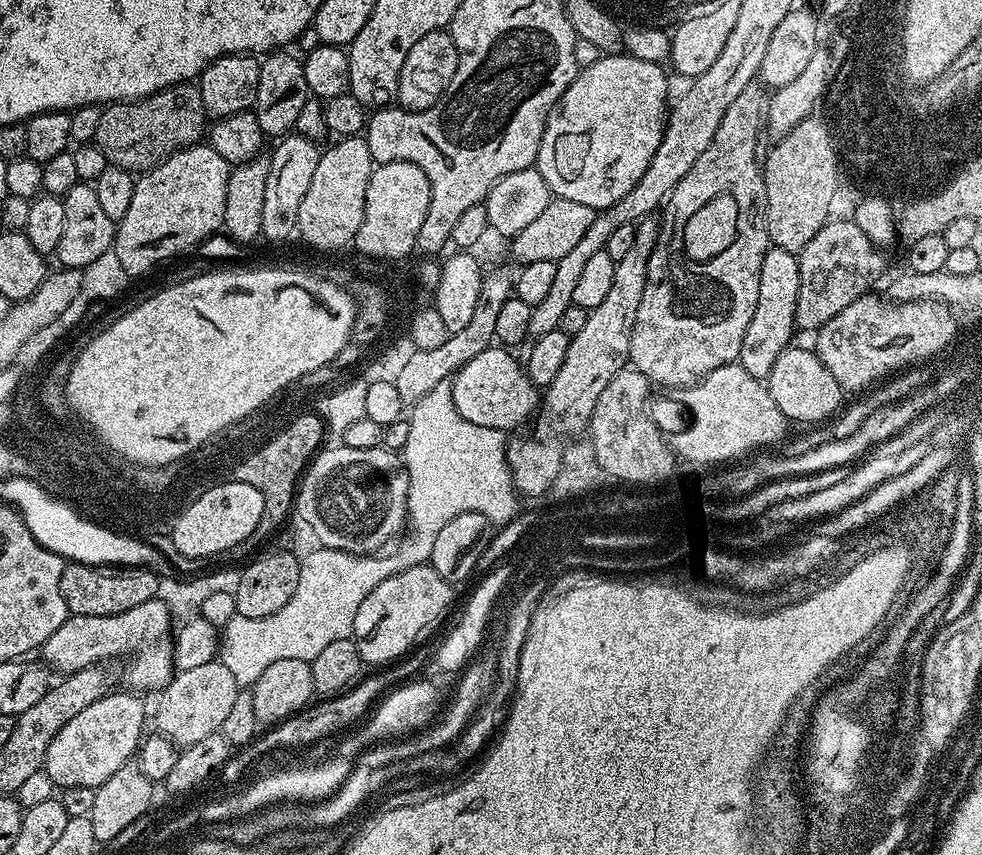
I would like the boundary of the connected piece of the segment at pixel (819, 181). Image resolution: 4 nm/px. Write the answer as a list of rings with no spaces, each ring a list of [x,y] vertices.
[[[819,115],[807,116],[790,134],[779,137],[769,147],[769,156],[762,165],[764,181],[766,182],[766,226],[768,239],[773,245],[787,252],[799,253],[814,234],[824,225],[824,216],[828,212],[829,203],[833,201],[834,188],[839,184],[842,173],[840,156],[836,153],[836,140],[828,129],[824,120],[819,120]]]

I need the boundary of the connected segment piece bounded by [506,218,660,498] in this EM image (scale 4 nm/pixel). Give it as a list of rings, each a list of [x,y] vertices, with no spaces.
[[[645,218],[636,224],[634,242],[630,251],[616,262],[614,283],[610,285],[606,299],[602,301],[602,306],[590,309],[586,326],[569,339],[566,362],[562,362],[554,382],[543,389],[531,425],[532,432],[513,435],[507,441],[508,469],[512,484],[521,497],[540,496],[548,487],[555,485],[556,469],[566,464],[566,449],[570,442],[589,431],[594,406],[598,406],[602,390],[606,390],[614,374],[629,363],[628,351],[634,322],[638,318],[638,302],[642,302],[642,290],[646,290],[648,263],[659,233],[660,226],[655,219]]]

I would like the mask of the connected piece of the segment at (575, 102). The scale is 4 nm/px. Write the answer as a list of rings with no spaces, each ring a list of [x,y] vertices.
[[[604,54],[601,55],[598,62],[594,62],[594,66],[577,71],[574,82],[562,94],[559,104],[548,115],[534,165],[542,174],[542,178],[546,178],[546,186],[552,191],[553,197],[570,202],[582,202],[582,206],[590,206],[594,210],[599,210],[614,206],[614,202],[618,202],[618,198],[622,198],[626,194],[630,194],[630,190],[634,190],[638,178],[642,178],[642,174],[646,174],[646,166],[650,166],[650,162],[654,158],[654,150],[658,150],[658,142],[662,142],[664,122],[670,111],[668,80],[664,77],[664,70],[661,65],[646,62],[642,58],[634,58],[627,54]]]

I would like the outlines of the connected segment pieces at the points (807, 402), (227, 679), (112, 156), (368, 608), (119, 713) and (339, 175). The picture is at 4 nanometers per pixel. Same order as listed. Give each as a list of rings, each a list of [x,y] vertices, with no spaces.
[[[796,347],[787,348],[778,358],[778,362],[774,362],[774,370],[770,370],[766,377],[766,387],[770,398],[774,398],[778,410],[782,410],[788,421],[796,423],[797,420],[800,424],[806,424],[802,426],[819,426],[841,411],[846,392],[840,387],[834,374],[824,368],[811,347]]]
[[[218,658],[204,666],[177,671],[172,681],[159,693],[155,731],[168,737],[177,746],[202,742],[202,738],[220,731],[237,695],[238,685],[234,674],[230,674],[230,670],[226,670],[226,666]]]
[[[192,82],[172,84],[168,88],[163,88],[161,92],[144,96],[140,100],[126,100],[107,105],[98,118],[95,143],[102,150],[102,154],[106,154],[109,164],[133,174],[143,174],[152,168],[157,168],[163,160],[168,160],[174,153],[201,143],[203,136],[200,135],[203,132],[205,135],[206,132],[204,123],[206,117],[199,87]]]
[[[431,563],[419,564],[410,570],[402,570],[394,574],[394,578],[386,578],[362,598],[362,606],[358,606],[358,614],[354,614],[354,626],[352,627],[351,640],[358,646],[358,654],[368,666],[387,666],[409,652],[418,644],[423,644],[428,636],[440,624],[440,619],[448,612],[452,604],[453,585],[437,574],[432,569]]]
[[[109,691],[107,696],[98,698],[98,702],[90,702],[86,710],[70,718],[70,722],[66,722],[66,726],[54,734],[54,742],[50,742],[46,750],[43,771],[55,782],[57,789],[102,786],[110,774],[118,774],[118,770],[122,770],[122,766],[137,755],[146,732],[144,704],[136,697],[139,695],[135,691],[116,691]]]
[[[363,135],[346,136],[329,143],[318,158],[318,167],[314,169],[314,178],[310,178],[310,187],[302,198],[302,207],[298,210],[299,239],[304,239],[317,253],[332,254],[335,248],[344,248],[353,243],[362,226],[366,210],[366,186],[370,186],[374,161],[370,146]]]

